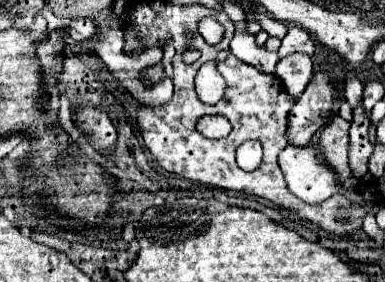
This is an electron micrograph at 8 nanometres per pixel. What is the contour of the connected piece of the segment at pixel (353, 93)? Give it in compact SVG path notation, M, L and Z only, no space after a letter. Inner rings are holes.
M346 69L346 83L344 83L344 97L348 99L348 103L350 105L358 105L358 101L362 99L362 89L364 89L364 85L362 85L362 81L350 71L350 69Z

